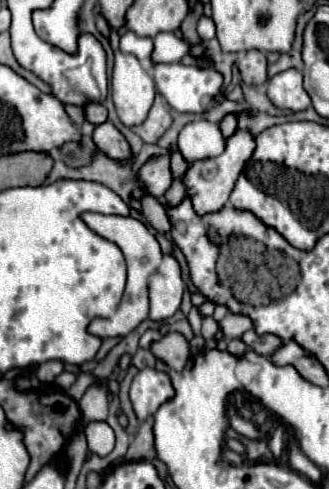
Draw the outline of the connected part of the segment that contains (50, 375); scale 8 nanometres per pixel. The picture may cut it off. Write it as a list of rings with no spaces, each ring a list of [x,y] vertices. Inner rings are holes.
[[[44,362],[44,364],[38,364],[36,366],[36,378],[42,382],[42,384],[52,384],[54,378],[64,370],[64,362]]]

